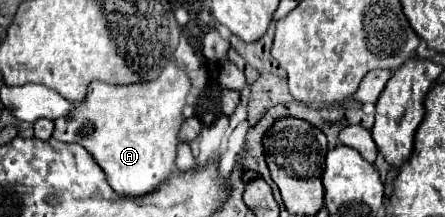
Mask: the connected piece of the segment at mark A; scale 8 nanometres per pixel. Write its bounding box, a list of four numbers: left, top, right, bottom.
[54,61,190,197]

